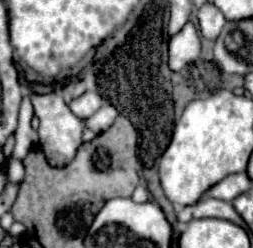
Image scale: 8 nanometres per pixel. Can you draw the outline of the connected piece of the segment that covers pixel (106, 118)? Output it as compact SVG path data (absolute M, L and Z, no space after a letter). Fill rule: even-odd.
M105 104L91 118L87 118L87 128L91 128L93 132L103 132L113 124L115 118L117 118L117 110L111 104Z

